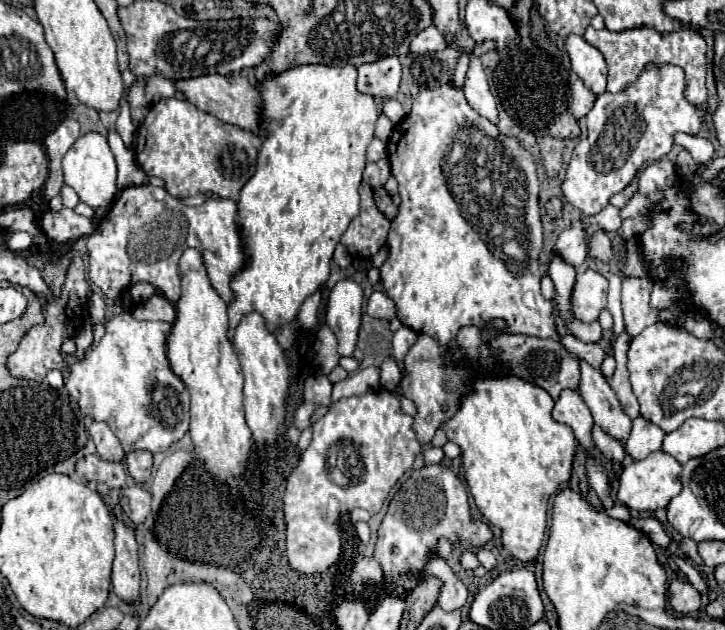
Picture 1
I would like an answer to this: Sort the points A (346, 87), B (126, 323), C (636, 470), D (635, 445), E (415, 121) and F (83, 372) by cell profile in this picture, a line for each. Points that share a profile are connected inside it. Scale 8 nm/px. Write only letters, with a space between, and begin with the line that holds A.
A
B F
C
D
E

